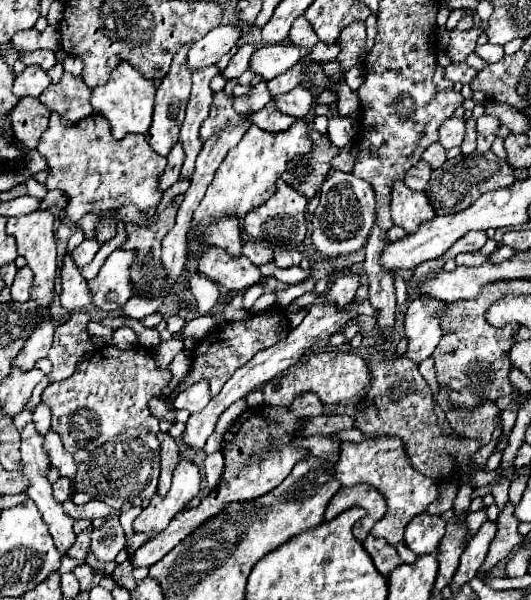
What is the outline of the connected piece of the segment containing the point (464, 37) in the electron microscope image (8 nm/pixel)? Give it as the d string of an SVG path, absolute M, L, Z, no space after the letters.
M471 28L467 32L453 30L451 42L447 46L447 54L451 58L467 58L471 54L471 42L477 42L479 34L481 34L481 28Z

